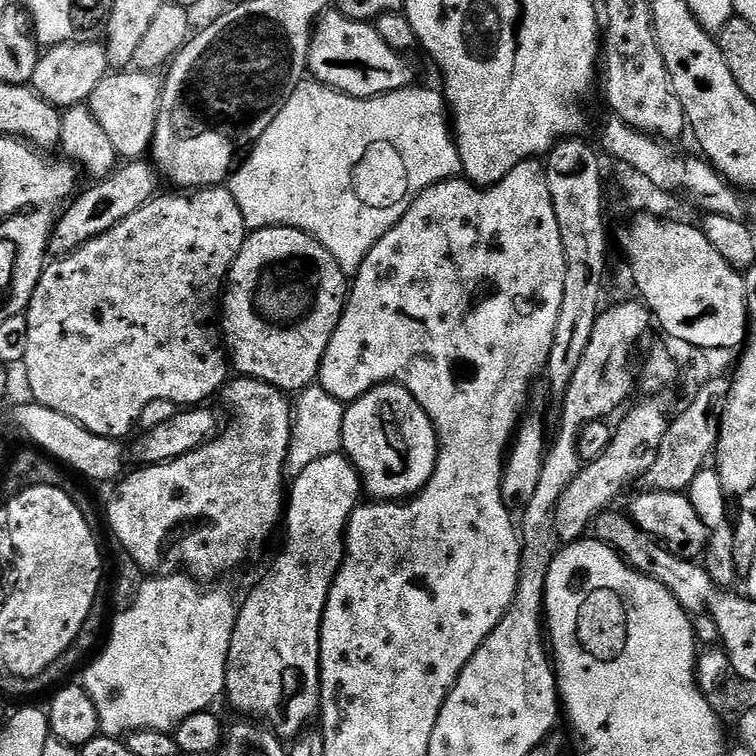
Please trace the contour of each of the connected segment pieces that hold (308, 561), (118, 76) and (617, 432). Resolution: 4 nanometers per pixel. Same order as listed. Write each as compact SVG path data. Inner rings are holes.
M337 454L318 458L318 462L306 466L306 470L291 481L286 496L288 541L277 554L272 569L253 586L252 593L245 598L244 604L242 600L236 613L224 683L226 700L238 711L245 712L248 715L245 717L267 722L281 738L301 735L311 725L308 723L317 719L320 710L320 627L330 586L344 561L344 532L348 529L352 511L361 500L360 474L347 456Z
M120 70L98 82L90 107L98 122L102 122L102 130L106 130L110 142L114 142L117 157L125 161L138 160L151 149L159 116L161 89L161 77L154 72Z
M660 398L644 399L648 400L641 404L633 403L623 413L625 416L621 418L620 425L615 425L606 454L602 454L597 460L587 461L574 482L570 482L570 486L566 488L566 494L562 494L556 507L557 541L564 544L577 543L585 535L583 532L595 525L596 517L615 505L612 503L623 494L624 487L634 480L639 481L650 470L650 466L654 466L660 444L670 427L670 415L668 416L668 408Z

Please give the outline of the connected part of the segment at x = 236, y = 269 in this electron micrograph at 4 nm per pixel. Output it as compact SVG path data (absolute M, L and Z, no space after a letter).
M257 228L249 231L234 266L228 272L226 287L222 293L222 336L226 341L227 355L240 376L248 376L252 380L272 384L285 394L299 393L319 377L326 346L330 346L330 338L342 318L344 303L347 302L350 291L349 277L344 277L344 272L340 269L340 262L337 257L328 253L326 246L322 246L314 237L306 235L297 228Z

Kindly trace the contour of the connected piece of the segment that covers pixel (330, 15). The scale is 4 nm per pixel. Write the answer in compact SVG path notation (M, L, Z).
M329 10L317 20L316 27L312 30L308 72L327 88L368 102L387 92L402 90L413 83L408 59L405 53L395 52L390 46L386 46L386 42L382 42L382 34L378 34L371 23L351 20L341 12Z

